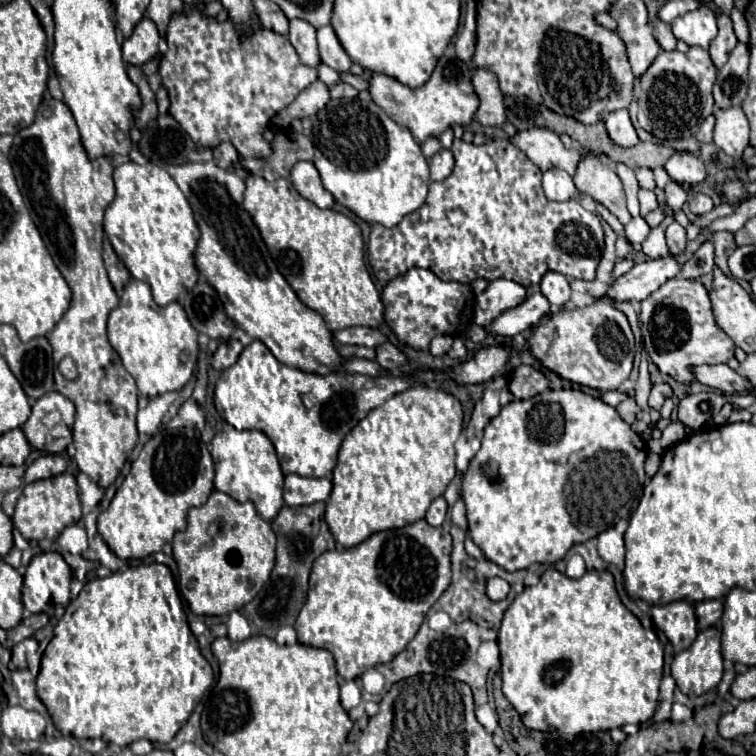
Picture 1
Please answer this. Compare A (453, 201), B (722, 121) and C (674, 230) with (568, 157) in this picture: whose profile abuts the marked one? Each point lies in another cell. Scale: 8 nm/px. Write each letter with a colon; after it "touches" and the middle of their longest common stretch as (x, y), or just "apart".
A: touches (525, 155)
B: apart
C: apart

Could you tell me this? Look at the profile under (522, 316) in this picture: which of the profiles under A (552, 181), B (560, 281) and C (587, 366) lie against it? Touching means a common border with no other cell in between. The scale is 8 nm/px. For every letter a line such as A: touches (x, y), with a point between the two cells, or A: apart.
A: apart
B: touches (546, 298)
C: touches (541, 320)

